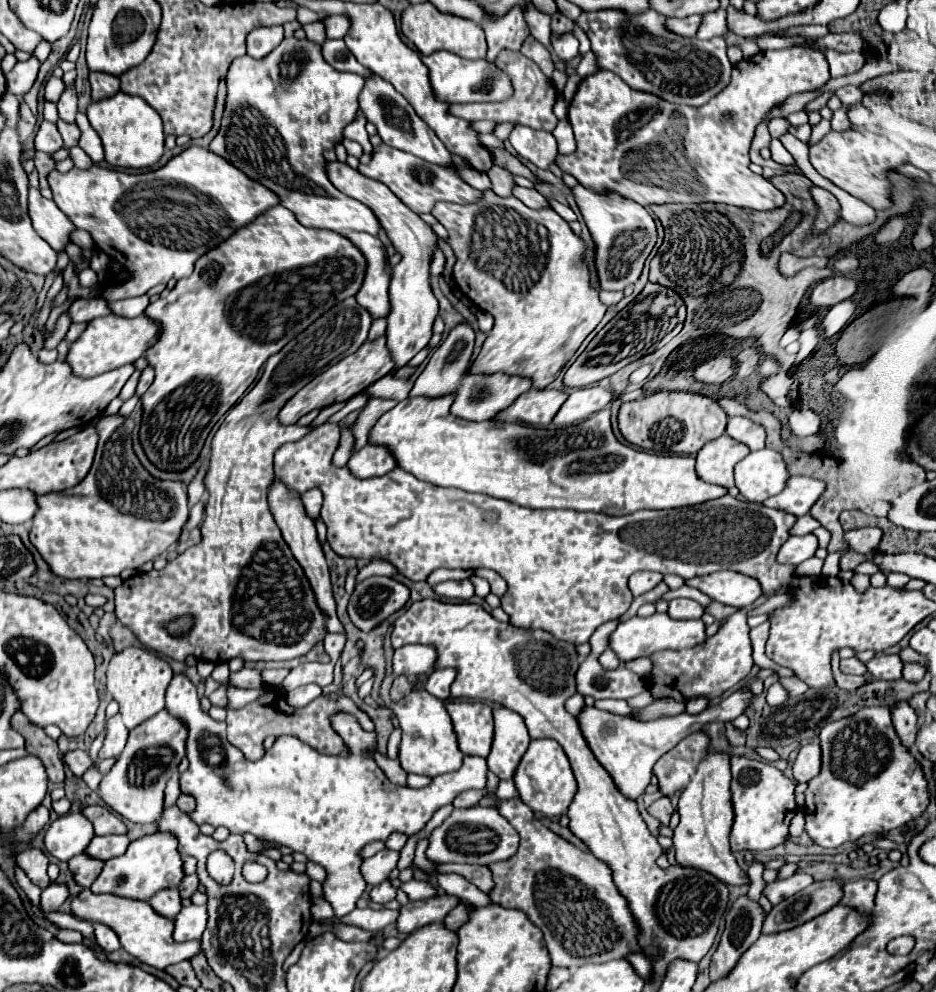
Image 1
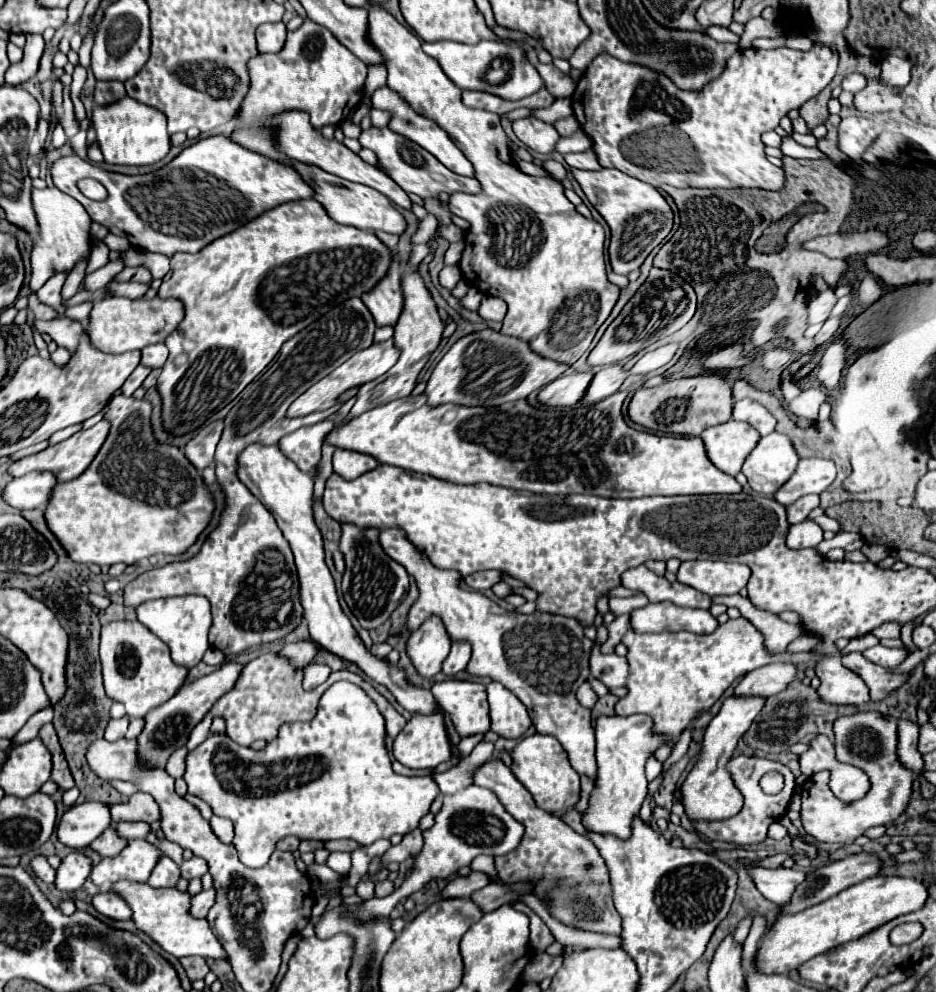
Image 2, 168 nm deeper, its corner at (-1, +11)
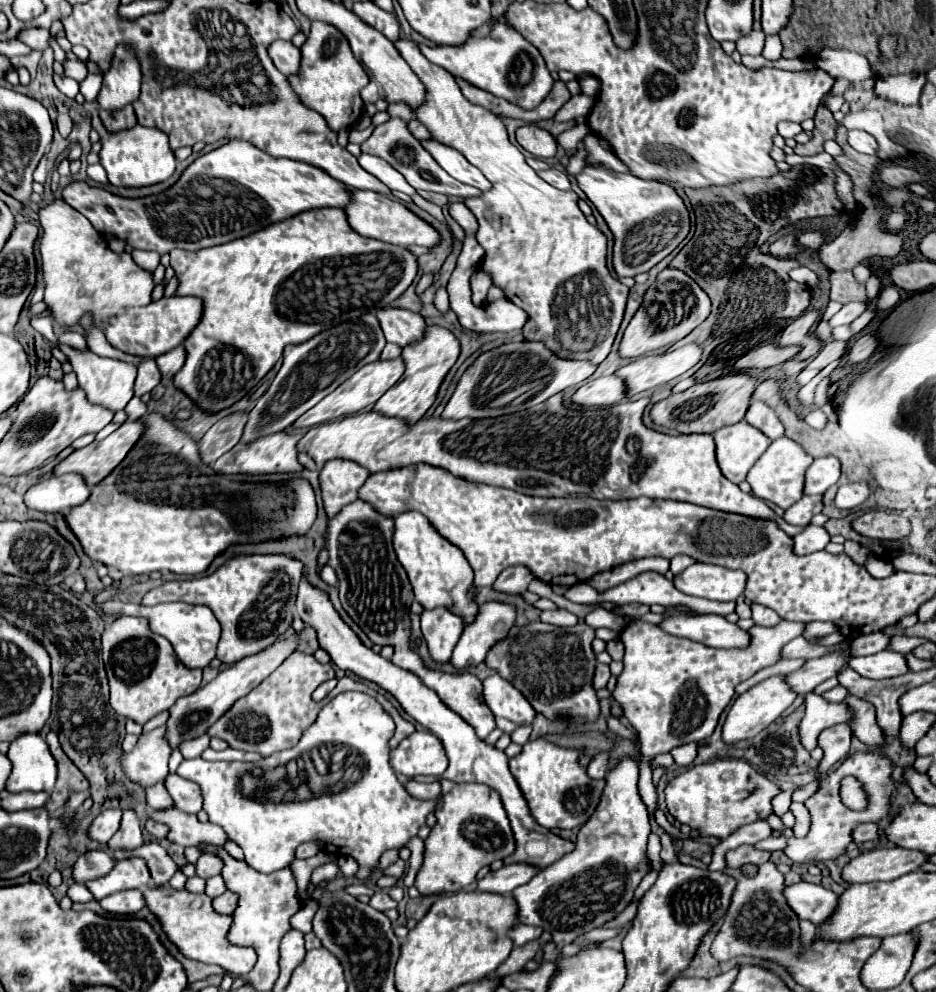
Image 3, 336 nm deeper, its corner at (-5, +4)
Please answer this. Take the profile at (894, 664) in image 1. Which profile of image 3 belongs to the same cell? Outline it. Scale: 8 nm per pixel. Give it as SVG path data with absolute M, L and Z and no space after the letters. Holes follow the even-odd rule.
M884 650L884 652L872 654L872 656L852 658L848 666L852 670L856 670L860 676L872 678L872 680L894 678L894 676L902 676L908 672L906 658L898 652L892 652L892 650Z

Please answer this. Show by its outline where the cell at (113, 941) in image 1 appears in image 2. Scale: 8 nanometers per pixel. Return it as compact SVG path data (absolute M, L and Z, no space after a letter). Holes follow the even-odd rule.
M102 891L102 893L98 893L98 895L92 899L92 905L94 905L94 909L96 909L98 913L102 913L102 915L106 915L108 919L114 919L114 921L128 921L130 915L132 915L132 911L128 909L126 901L124 901L120 895L112 893L112 891Z

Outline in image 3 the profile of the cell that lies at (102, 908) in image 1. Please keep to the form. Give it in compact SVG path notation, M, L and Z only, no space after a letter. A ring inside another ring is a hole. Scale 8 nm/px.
M164 886L164 888L144 888L144 898L146 906L162 922L162 928L168 934L168 938L190 960L218 964L234 976L246 976L256 964L256 952L252 948L232 946L228 942L232 916L216 914L216 910L212 908L212 898L208 898L206 894L192 894L188 890L174 890L170 886Z

